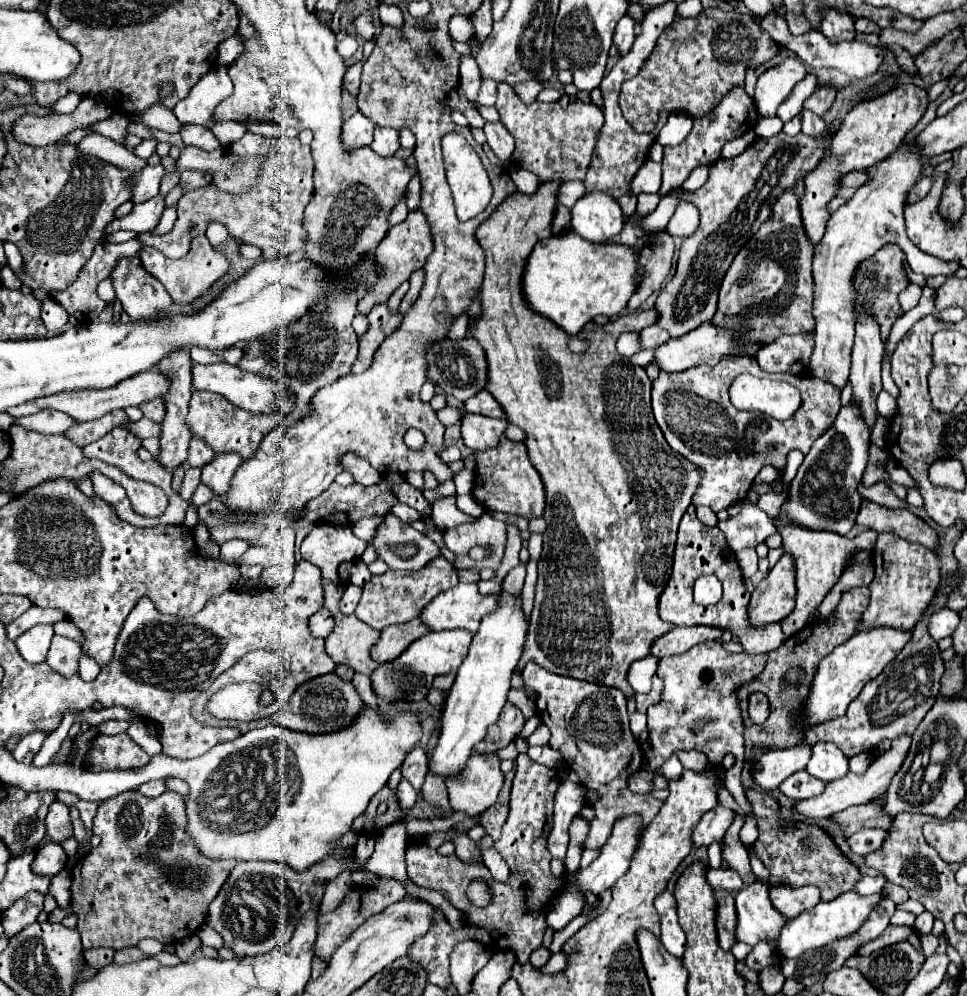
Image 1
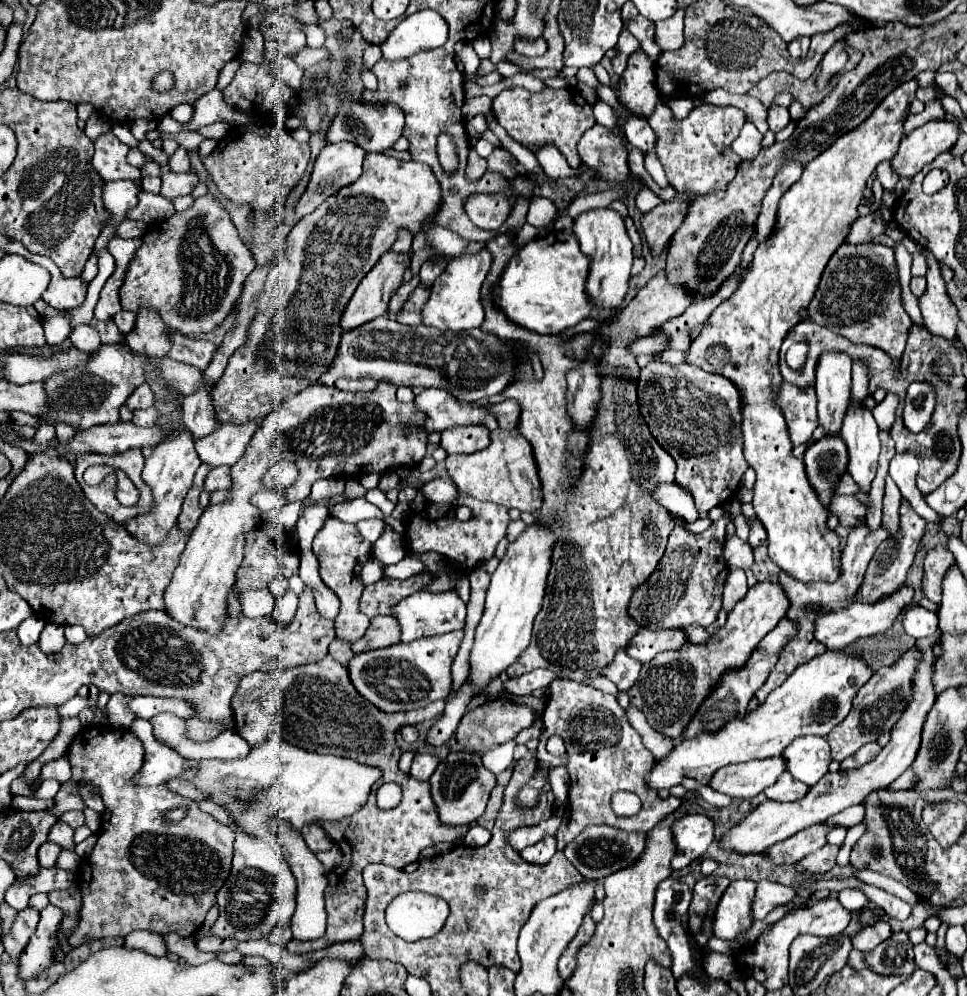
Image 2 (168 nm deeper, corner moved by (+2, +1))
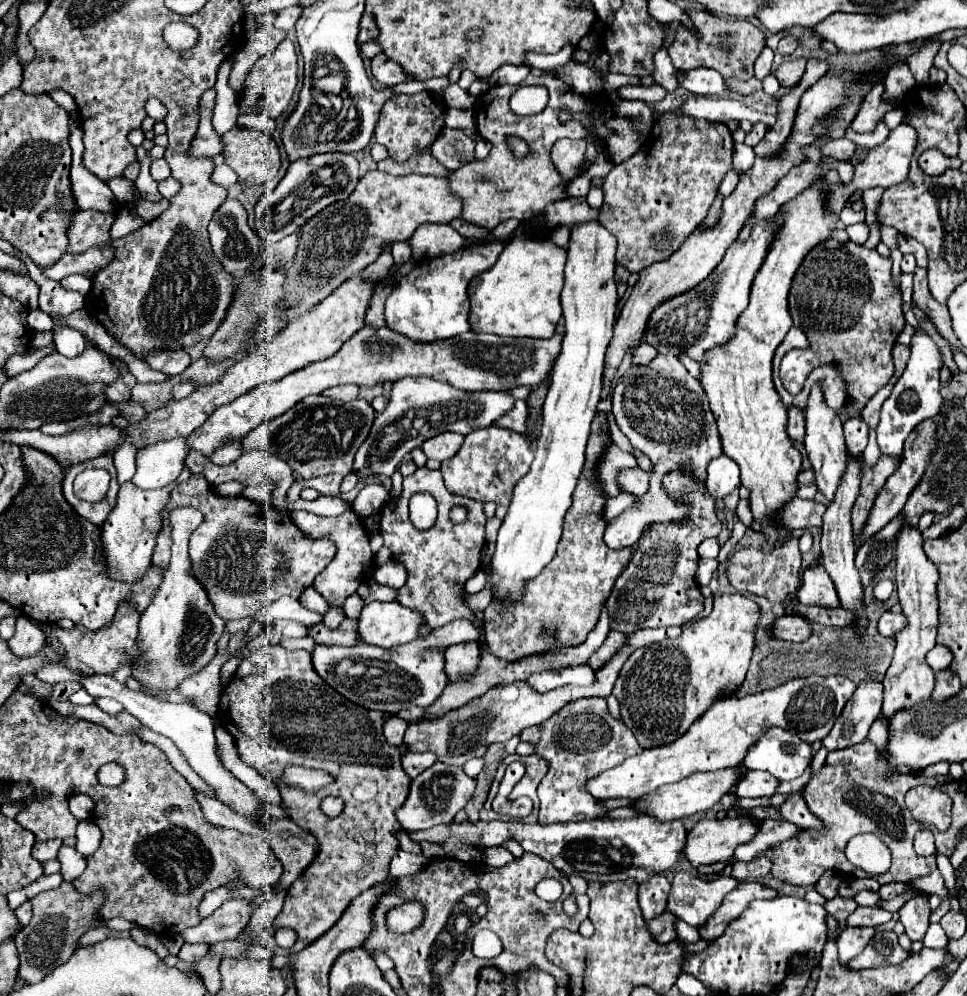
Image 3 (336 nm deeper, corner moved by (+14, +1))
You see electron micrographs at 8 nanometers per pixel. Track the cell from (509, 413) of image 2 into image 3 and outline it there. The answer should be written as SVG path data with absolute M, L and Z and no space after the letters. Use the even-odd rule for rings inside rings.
M517 400L515 406L495 422L495 426L499 426L499 428L509 428L509 430L515 430L515 432L519 432L519 434L525 434L525 430L527 430L525 420L527 420L525 400Z

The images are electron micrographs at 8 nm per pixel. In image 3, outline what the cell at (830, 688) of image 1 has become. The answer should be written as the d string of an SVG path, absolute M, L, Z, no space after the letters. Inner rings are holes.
M841 674L831 676L807 676L791 678L781 686L749 694L743 698L727 696L717 700L681 738L671 744L647 748L641 754L625 760L623 764L601 772L589 780L587 788L595 798L631 798L637 800L655 788L671 782L679 782L693 772L721 770L739 766L747 752L767 734L769 728L779 726L797 734L801 740L813 744L829 734L839 718L845 702L851 698L857 684Z

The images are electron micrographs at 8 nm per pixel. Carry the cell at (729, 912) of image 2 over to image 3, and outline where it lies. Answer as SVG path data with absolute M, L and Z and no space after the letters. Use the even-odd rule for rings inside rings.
M677 872L671 882L669 910L687 924L701 928L737 884L733 876L719 876L717 880L703 882L689 872Z

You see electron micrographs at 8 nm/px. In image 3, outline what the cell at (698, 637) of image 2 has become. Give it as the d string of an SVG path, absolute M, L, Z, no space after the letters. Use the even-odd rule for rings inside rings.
M671 626L671 628L655 628L655 630L641 630L641 632L629 634L629 650L617 652L617 656L613 656L613 660L609 660L609 664L599 668L595 672L597 682L587 688L563 686L563 688L555 688L545 694L537 694L533 688L527 686L527 682L501 684L497 688L491 688L485 696L479 696L437 720L419 720L419 722L409 724L409 728L405 732L405 744L409 746L411 752L435 752L441 758L447 754L465 754L465 750L473 750L481 744L507 742L509 738L519 736L523 728L543 724L549 716L553 716L553 712L561 710L569 700L577 700L577 698L585 698L585 696L607 698L611 694L611 688L619 676L623 662L629 658L629 654L633 650L637 650L639 646L649 646L653 642L661 642L665 638L679 638L681 632L683 632L683 628Z

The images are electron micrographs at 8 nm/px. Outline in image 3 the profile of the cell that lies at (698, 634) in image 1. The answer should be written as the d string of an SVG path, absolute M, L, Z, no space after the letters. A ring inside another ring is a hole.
M611 630L609 636L607 636L607 640L603 642L603 646L599 648L599 652L595 652L595 654L589 658L589 666L591 666L593 670L601 668L603 664L607 664L607 662L609 662L621 648L625 648L625 646L627 646L627 634Z

